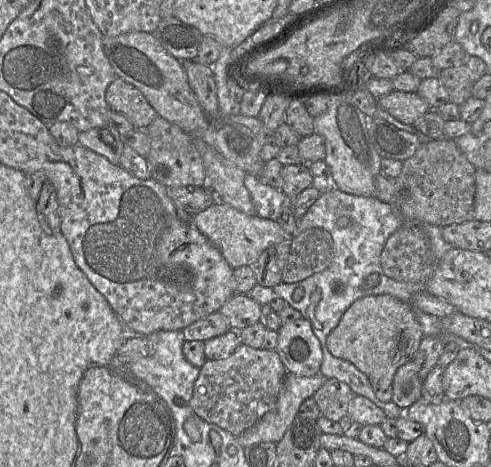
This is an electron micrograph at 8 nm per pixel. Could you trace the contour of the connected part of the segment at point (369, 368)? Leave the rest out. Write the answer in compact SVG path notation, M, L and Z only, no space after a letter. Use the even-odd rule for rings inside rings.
M369 295L357 299L345 311L338 325L328 334L326 346L334 357L351 362L364 373L377 399L387 403L392 399L396 371L413 359L423 337L411 302L391 295Z

